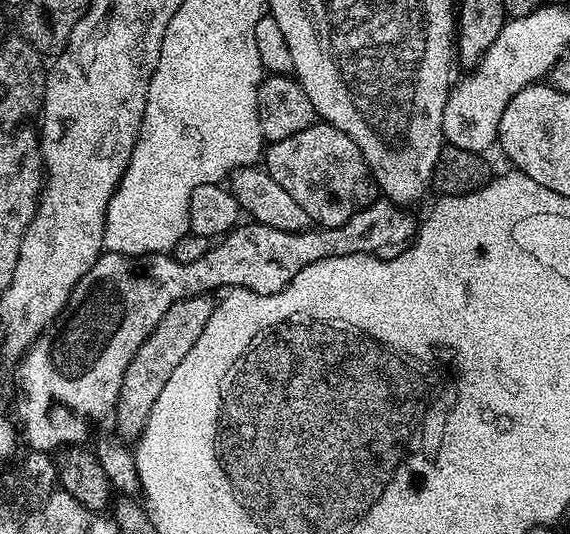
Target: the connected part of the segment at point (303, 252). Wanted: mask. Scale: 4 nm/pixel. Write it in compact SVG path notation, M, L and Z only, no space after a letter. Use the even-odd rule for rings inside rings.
M376 199L368 207L359 209L357 213L352 215L352 219L348 219L348 223L337 225L331 229L325 227L310 227L300 233L285 233L278 231L273 227L266 227L257 223L239 224L237 227L230 230L225 237L221 238L217 243L211 244L210 249L200 259L196 259L196 263L180 263L175 260L172 255L166 253L152 253L144 257L125 257L123 253L112 253L109 251L103 252L102 256L96 259L96 263L92 263L92 267L88 271L88 275L84 275L84 279L80 279L80 283L76 283L76 287L72 291L72 295L68 299L66 308L62 310L62 314L58 316L49 332L45 332L38 336L37 341L27 349L25 355L17 362L18 368L18 385L22 388L22 425L20 421L20 433L26 436L26 441L30 444L29 448L34 451L58 451L63 447L77 446L82 443L86 437L86 429L82 425L65 425L62 421L53 421L50 418L50 404L53 401L59 401L66 409L71 409L78 417L102 417L113 414L120 395L120 387L124 379L124 371L128 371L128 363L132 363L132 355L136 355L138 348L144 343L144 339L148 339L148 335L152 335L152 331L160 323L160 319L164 319L164 315L168 315L168 307L172 307L178 301L183 301L189 297L201 297L203 295L213 294L213 289L218 289L221 285L230 285L235 290L250 289L254 293L260 295L272 295L279 293L284 286L290 284L292 279L296 279L296 275L300 275L300 271L304 271L304 267L308 267L312 263L316 263L320 259L328 259L329 257L343 257L344 255L356 255L363 253L369 257L382 257L385 261L393 257L400 256L407 247L413 242L416 236L416 221L409 217L407 210L401 205L396 205L392 201L385 199Z

